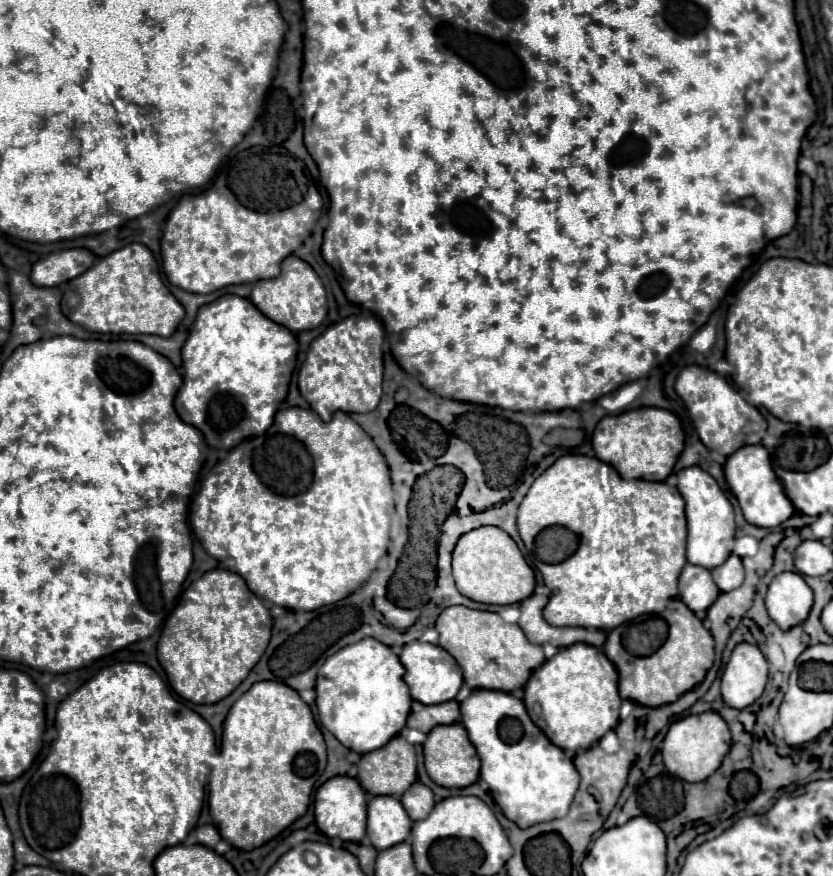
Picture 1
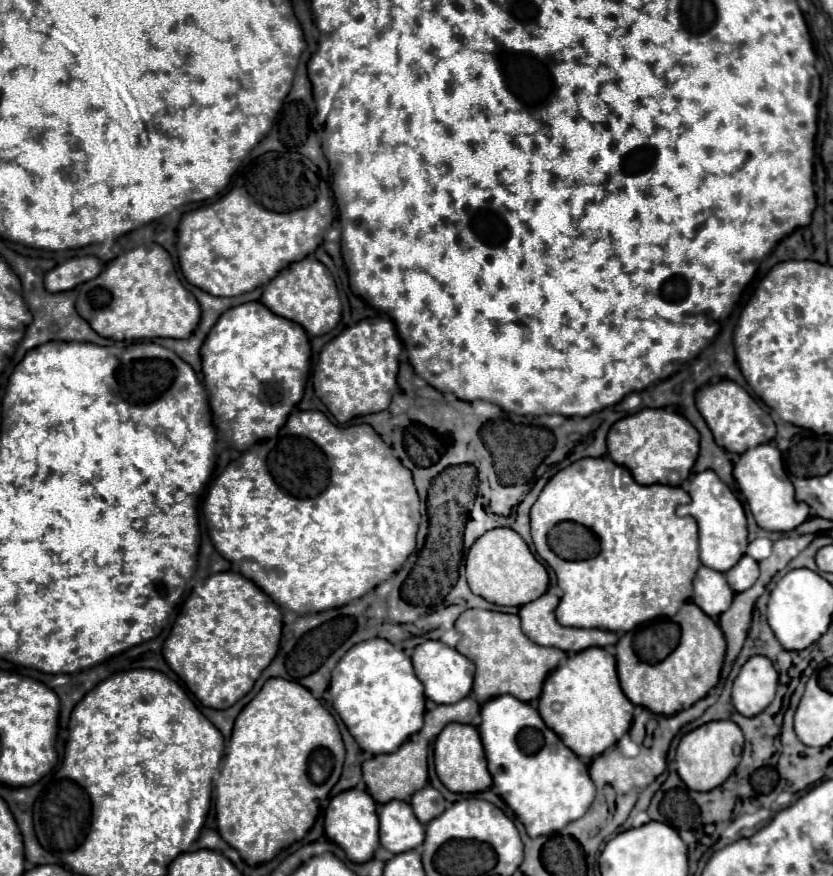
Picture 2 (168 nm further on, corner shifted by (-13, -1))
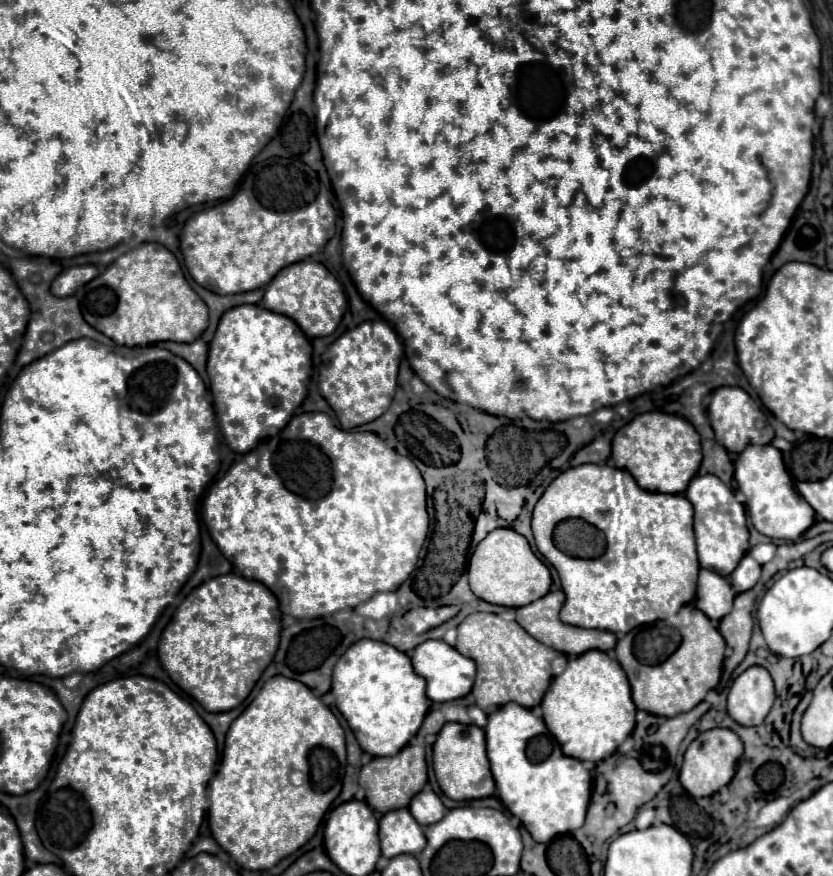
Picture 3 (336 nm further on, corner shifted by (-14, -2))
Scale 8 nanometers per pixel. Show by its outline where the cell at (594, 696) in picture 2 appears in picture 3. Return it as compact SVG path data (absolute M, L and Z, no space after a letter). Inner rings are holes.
M599 649L567 662L567 656L559 655L552 663L553 675L557 677L541 701L543 721L563 747L563 753L579 761L601 761L615 753L635 727L637 709L631 701L629 681L621 665Z

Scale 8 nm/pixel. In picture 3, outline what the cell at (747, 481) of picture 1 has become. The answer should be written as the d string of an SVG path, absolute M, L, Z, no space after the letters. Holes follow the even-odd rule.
M749 445L734 463L734 479L738 491L745 496L751 523L761 535L795 541L815 523L815 511L803 501L803 497L799 497L795 483L785 471L781 451L773 445Z

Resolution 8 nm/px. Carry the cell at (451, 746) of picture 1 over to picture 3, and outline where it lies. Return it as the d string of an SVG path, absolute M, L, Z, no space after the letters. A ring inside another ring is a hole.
M447 723L433 745L433 771L441 791L455 801L469 801L489 797L495 791L495 781L485 755L485 733L477 725Z

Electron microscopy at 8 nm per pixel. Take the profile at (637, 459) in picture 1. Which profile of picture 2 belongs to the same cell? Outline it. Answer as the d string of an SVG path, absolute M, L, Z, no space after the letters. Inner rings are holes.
M642 408L640 412L618 420L610 428L608 454L616 464L626 466L638 484L680 486L692 472L698 456L698 442L698 430L678 412L664 408ZM672 474L678 478L670 478Z

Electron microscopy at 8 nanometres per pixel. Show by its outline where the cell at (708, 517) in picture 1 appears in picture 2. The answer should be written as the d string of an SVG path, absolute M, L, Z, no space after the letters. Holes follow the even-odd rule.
M712 470L692 474L686 484L686 490L692 498L688 506L690 516L698 522L698 530L700 530L700 562L718 572L730 570L744 556L746 546L748 546L746 514L740 500Z

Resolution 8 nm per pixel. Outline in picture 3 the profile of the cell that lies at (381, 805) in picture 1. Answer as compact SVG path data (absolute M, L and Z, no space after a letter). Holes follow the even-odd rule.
M409 809L387 811L378 821L381 853L385 857L395 857L401 853L419 855L427 843L423 827L411 817Z

